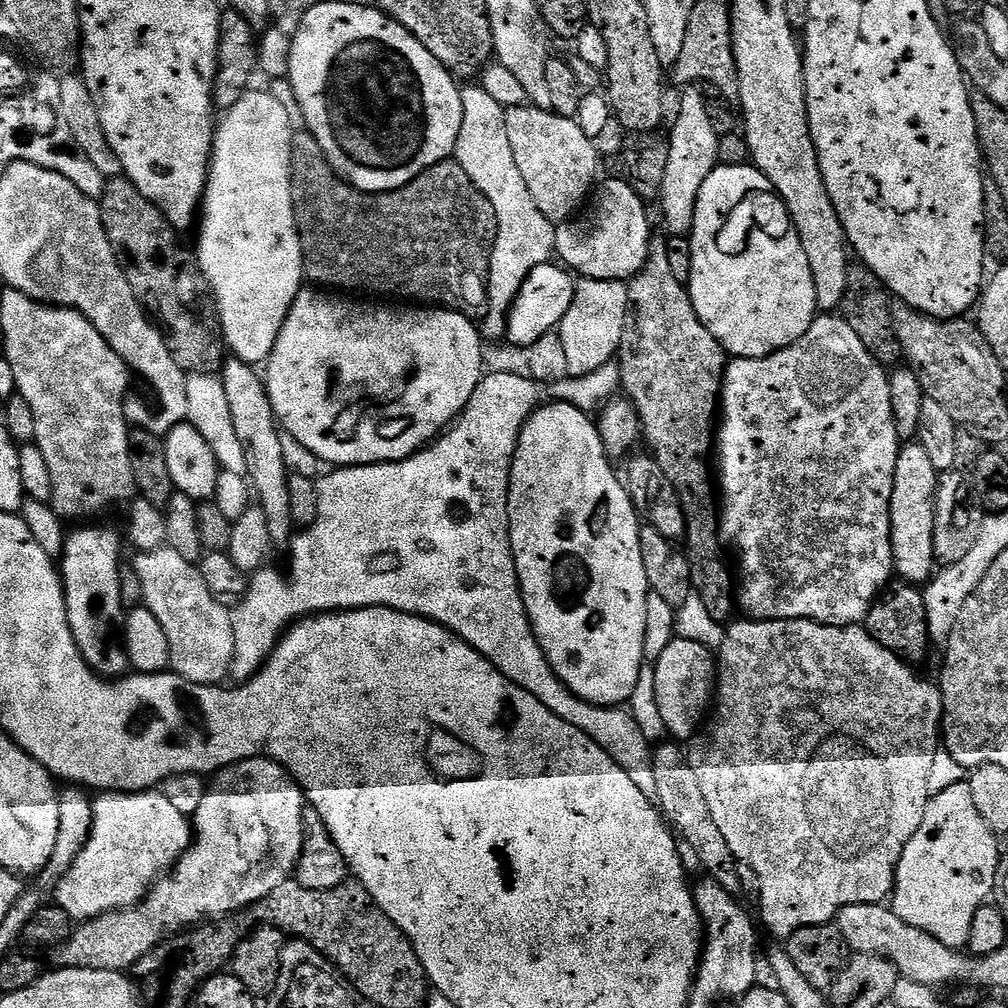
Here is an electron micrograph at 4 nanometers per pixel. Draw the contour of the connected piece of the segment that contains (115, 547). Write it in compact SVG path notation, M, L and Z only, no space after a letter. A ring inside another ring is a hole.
M80 528L77 530L77 532L69 531L64 541L64 555L62 557L62 563L64 563L64 568L62 564L62 579L64 581L64 601L66 602L66 610L68 611L68 625L70 626L70 630L74 634L74 642L76 643L76 645L78 646L78 650L82 654L82 658L84 659L86 663L88 663L88 665L90 665L90 667L92 668L92 671L95 672L97 676L103 676L105 678L119 678L125 675L125 673L127 673L130 668L130 665L128 662L128 654L127 652L124 651L124 641L122 639L122 625L124 623L124 618L126 615L126 605L125 605L124 599L120 596L120 570L122 567L122 561L120 561L120 538L122 542L121 533L119 536L119 534L116 533L115 530L112 528Z

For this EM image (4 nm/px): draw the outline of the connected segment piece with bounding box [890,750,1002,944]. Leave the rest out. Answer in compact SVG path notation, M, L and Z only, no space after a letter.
M937 750L928 779L928 791L932 797L926 806L922 826L918 826L918 834L914 834L914 838L906 842L906 850L902 850L902 858L896 867L896 886L890 897L890 907L902 922L910 922L915 928L926 930L926 934L938 938L938 942L943 944L949 943L952 937L948 936L970 936L975 914L986 904L996 887L996 871L1002 855L996 841L999 840L997 833L992 832L982 814L978 814L978 806L974 806L970 786L965 780L966 769L954 762L948 751Z

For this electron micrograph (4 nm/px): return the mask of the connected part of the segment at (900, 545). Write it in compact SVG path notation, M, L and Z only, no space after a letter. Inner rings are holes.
M918 442L905 443L898 454L898 466L894 470L894 490L890 498L892 563L895 575L913 586L927 585L937 567L934 554L937 479L934 462L930 462L924 447Z

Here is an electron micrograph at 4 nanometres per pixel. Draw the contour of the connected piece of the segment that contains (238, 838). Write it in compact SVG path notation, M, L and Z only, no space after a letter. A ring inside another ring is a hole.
M257 754L254 759L250 760L250 766L246 768L252 774L252 780L258 780L258 790L260 790L260 812L264 812L264 816L260 818L260 824L254 826L262 826L262 832L244 832L244 830L236 830L234 836L226 836L226 838L216 838L216 848L204 848L204 842L198 842L193 839L192 844L183 854L180 855L179 860L176 861L174 867L163 878L157 879L156 883L148 890L148 895L136 905L135 908L121 908L119 912L107 912L101 916L95 916L93 920L83 921L73 931L72 937L69 938L64 944L57 944L51 949L53 969L58 968L93 968L94 970L110 970L111 972L124 972L128 970L131 964L136 964L140 959L151 957L156 949L161 947L169 938L175 937L177 934L183 933L189 926L196 926L201 923L205 918L224 918L229 914L239 913L241 910L247 909L249 906L258 903L262 898L266 898L266 894L270 894L270 890L274 890L274 886L282 886L282 882L286 882L295 873L296 863L300 857L300 851L304 845L304 809L306 807L305 793L301 792L299 784L289 776L288 771L274 760L265 758L263 755Z

